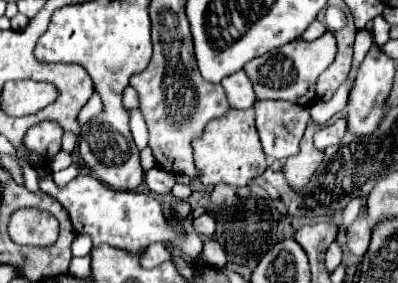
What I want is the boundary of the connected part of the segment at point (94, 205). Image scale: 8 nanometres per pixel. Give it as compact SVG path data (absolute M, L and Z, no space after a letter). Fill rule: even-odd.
M46 172L44 176L38 178L38 184L40 184L42 192L50 194L52 198L56 198L66 208L66 212L70 214L72 226L78 234L92 236L94 246L106 242L106 244L112 244L114 248L138 252L138 250L142 250L142 248L146 248L154 242L172 240L178 248L182 248L192 258L196 258L204 248L204 240L192 228L190 228L190 234L186 234L186 236L174 234L174 230L170 230L170 226L166 224L166 216L162 212L160 202L150 194L112 190L106 184L102 184L100 180L86 176L86 174L76 176L64 188L60 188L60 186L56 186L52 174Z

